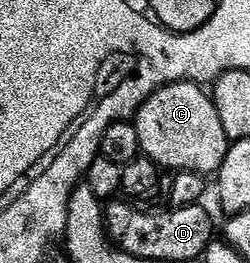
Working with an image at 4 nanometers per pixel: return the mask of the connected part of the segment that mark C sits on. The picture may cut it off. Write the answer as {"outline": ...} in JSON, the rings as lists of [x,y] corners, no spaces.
{"outline":[[[177,81],[157,89],[138,108],[133,123],[140,135],[142,153],[151,157],[158,164],[159,170],[214,175],[224,163],[232,142],[224,135],[224,126],[220,123],[220,115],[216,115],[213,96],[202,89],[205,88],[197,81]]]}

